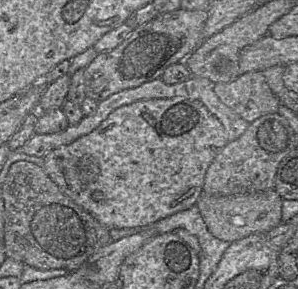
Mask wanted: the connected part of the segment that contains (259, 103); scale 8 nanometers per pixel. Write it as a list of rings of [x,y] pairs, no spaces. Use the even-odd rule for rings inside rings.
[[[260,71],[244,73],[231,82],[215,83],[213,90],[222,103],[248,123],[252,123],[263,115],[277,113],[281,105],[280,99],[271,91]]]

